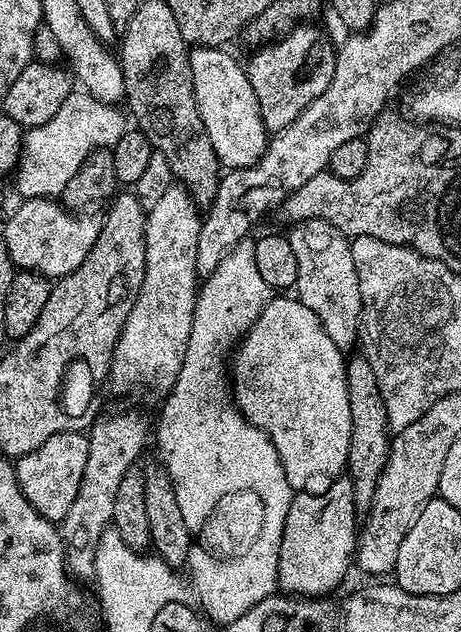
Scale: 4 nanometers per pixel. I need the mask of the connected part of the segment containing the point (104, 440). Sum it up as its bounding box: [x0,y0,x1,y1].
[59,410,151,579]

